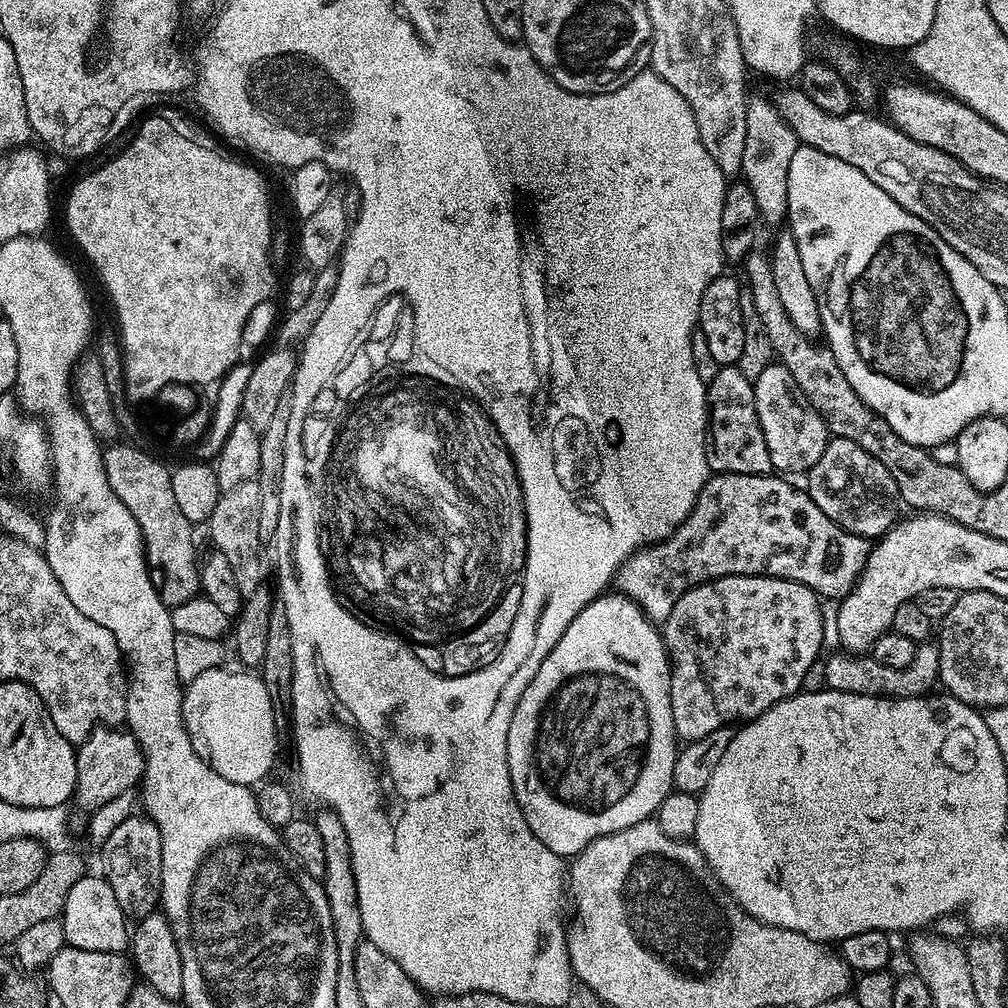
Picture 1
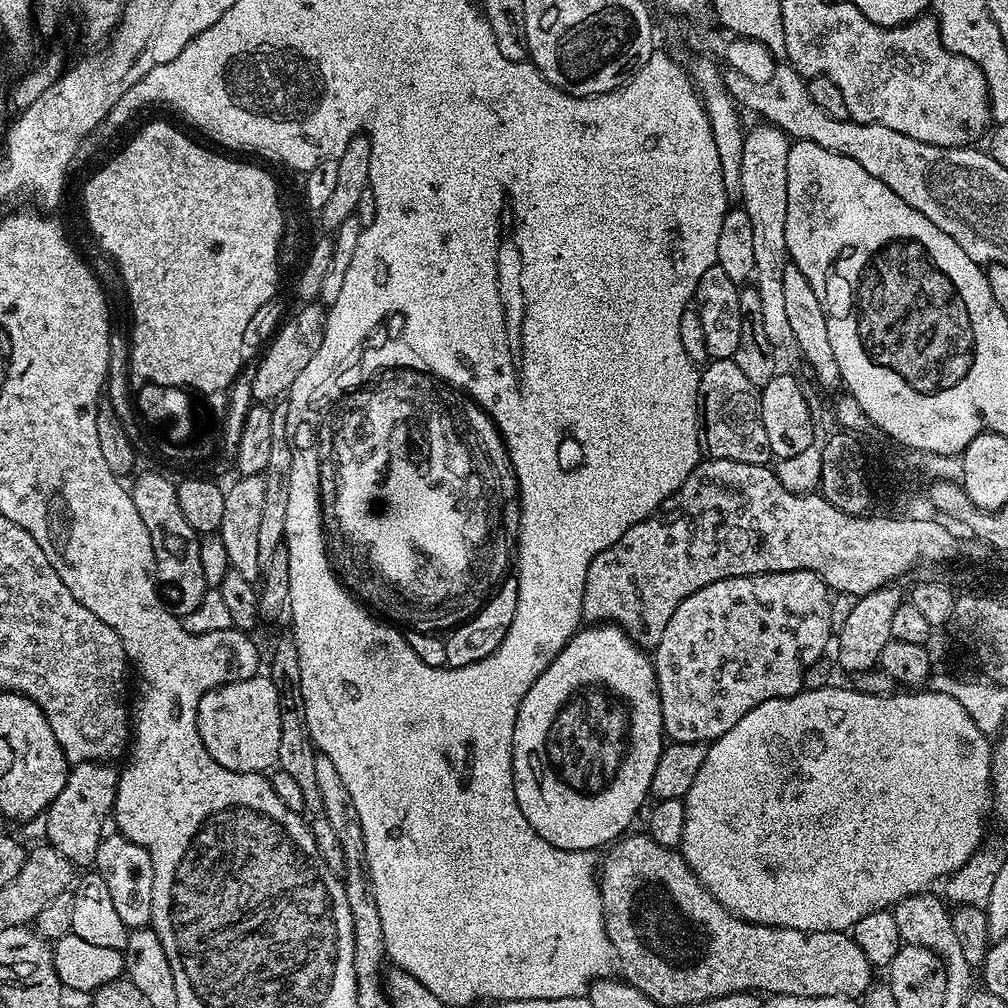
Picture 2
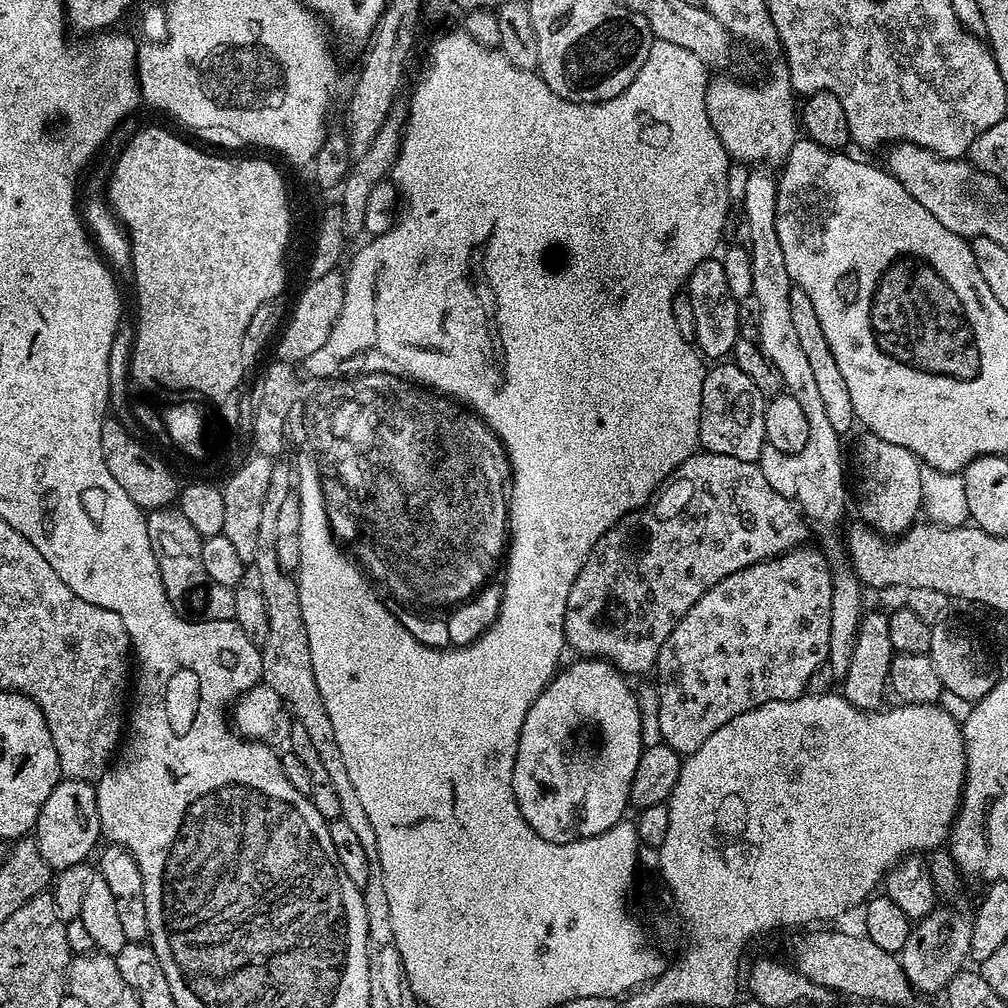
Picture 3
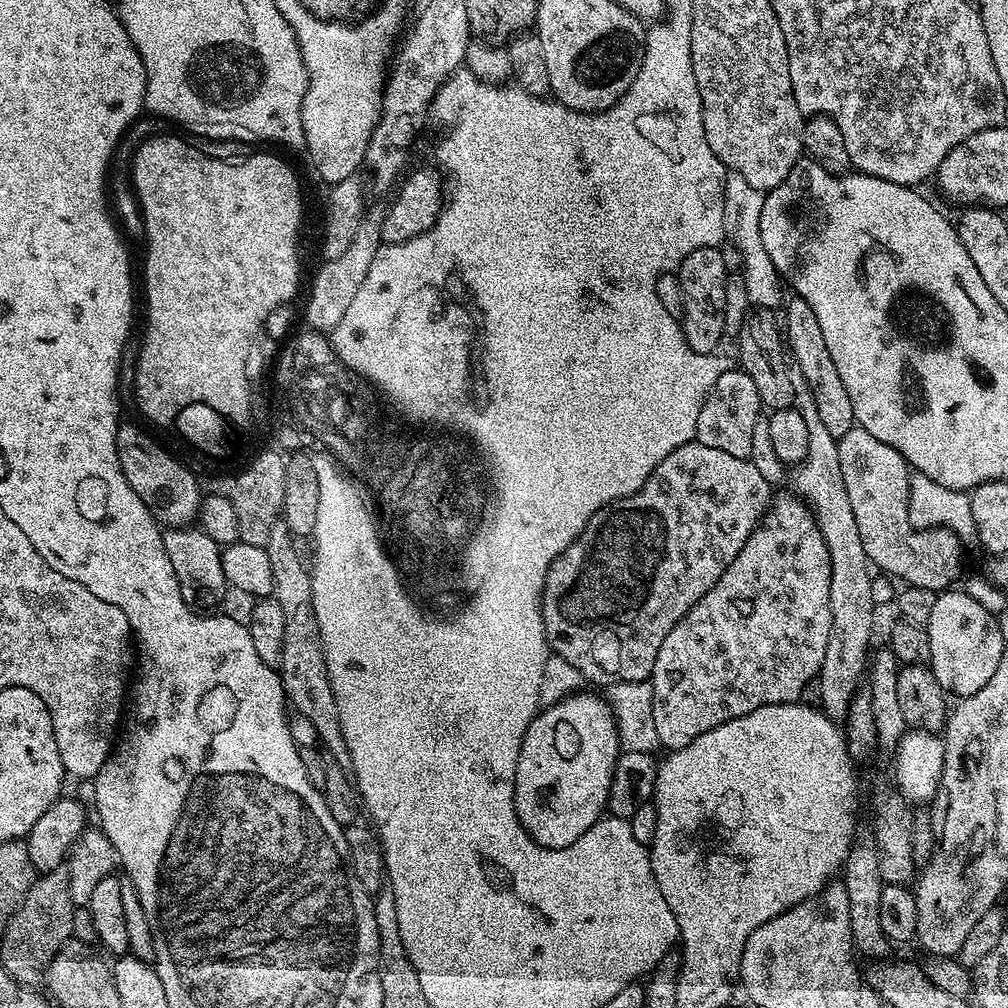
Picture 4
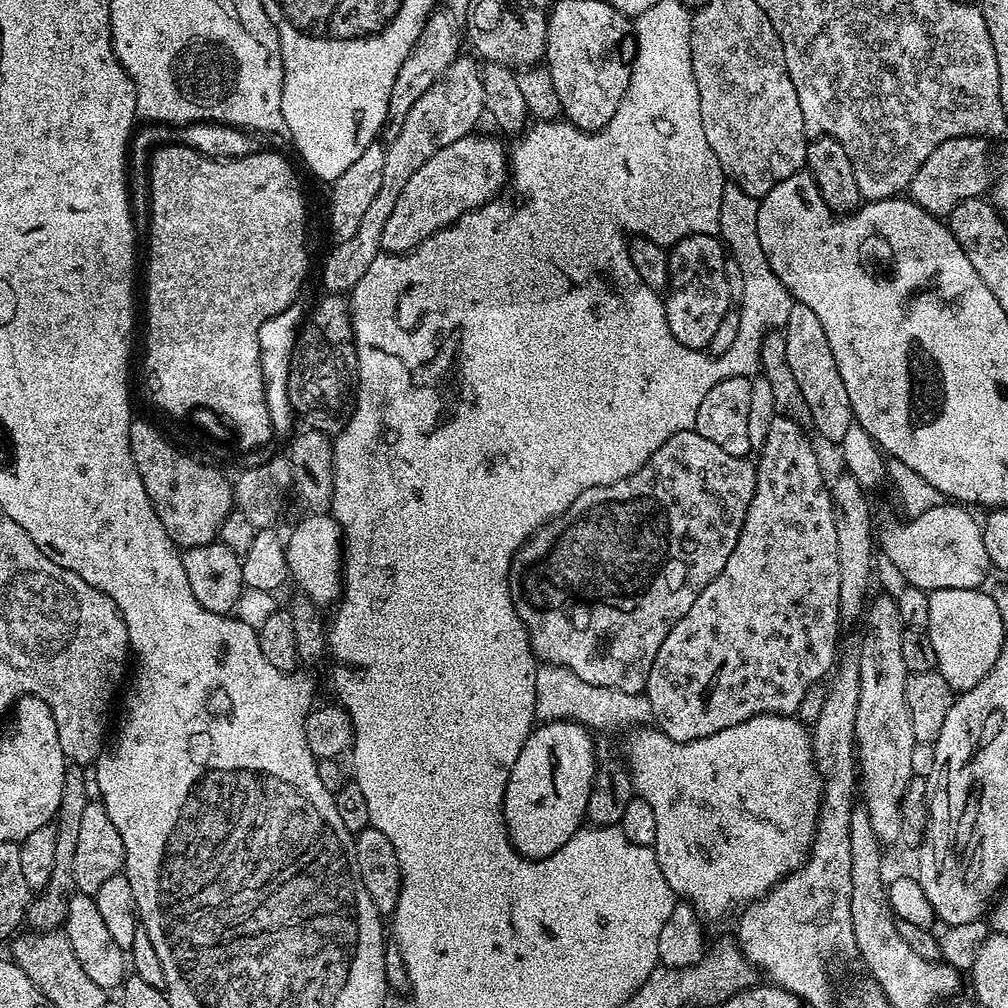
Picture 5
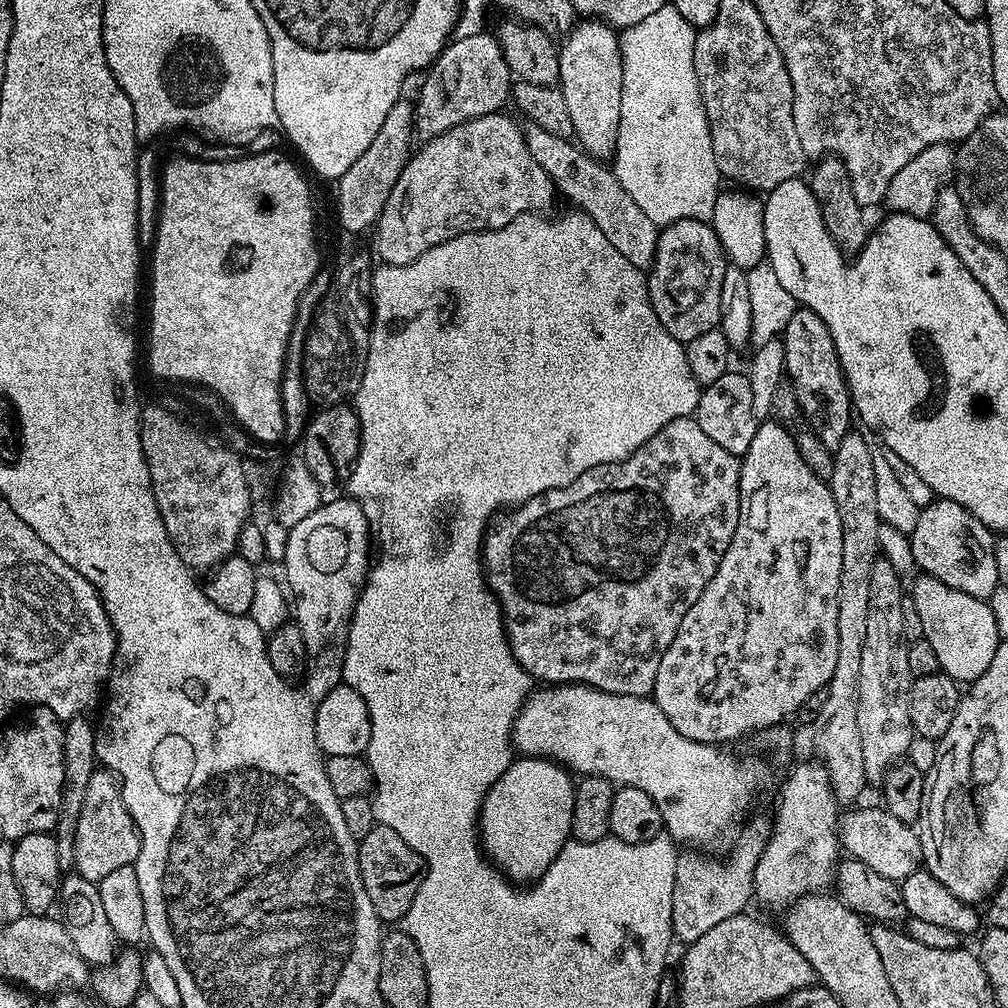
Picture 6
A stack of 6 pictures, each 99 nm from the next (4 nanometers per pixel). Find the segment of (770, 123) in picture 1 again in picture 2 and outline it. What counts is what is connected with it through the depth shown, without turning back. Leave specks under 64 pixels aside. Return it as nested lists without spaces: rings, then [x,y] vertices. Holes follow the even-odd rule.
[[[760,122],[757,128],[747,129],[742,150],[742,198],[740,204],[750,214],[750,227],[754,241],[754,286],[758,290],[758,298],[762,298],[762,326],[766,330],[766,338],[777,349],[789,347],[794,338],[794,330],[790,330],[790,318],[786,315],[782,273],[788,265],[788,247],[786,246],[786,158],[790,147],[790,138],[773,124]]]

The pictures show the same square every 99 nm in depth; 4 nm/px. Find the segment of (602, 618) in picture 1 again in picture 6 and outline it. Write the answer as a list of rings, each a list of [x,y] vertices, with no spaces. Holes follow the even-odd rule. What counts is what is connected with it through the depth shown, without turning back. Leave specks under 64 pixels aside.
[[[538,756],[513,759],[512,765],[490,786],[480,808],[478,839],[491,860],[513,882],[535,882],[540,875],[560,858],[560,852],[572,835],[572,811],[576,785],[569,769],[554,760],[541,760]]]

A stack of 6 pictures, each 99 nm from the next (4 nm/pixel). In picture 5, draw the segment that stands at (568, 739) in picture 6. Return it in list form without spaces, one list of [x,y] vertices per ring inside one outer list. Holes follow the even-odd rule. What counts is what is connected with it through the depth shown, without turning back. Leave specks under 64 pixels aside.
[[[795,715],[755,716],[690,742],[674,742],[655,727],[644,726],[628,752],[632,787],[650,802],[658,822],[654,847],[662,878],[676,897],[692,906],[701,921],[720,920],[735,904],[747,906],[760,899],[808,859],[824,783],[812,757],[809,729],[796,719]]]

